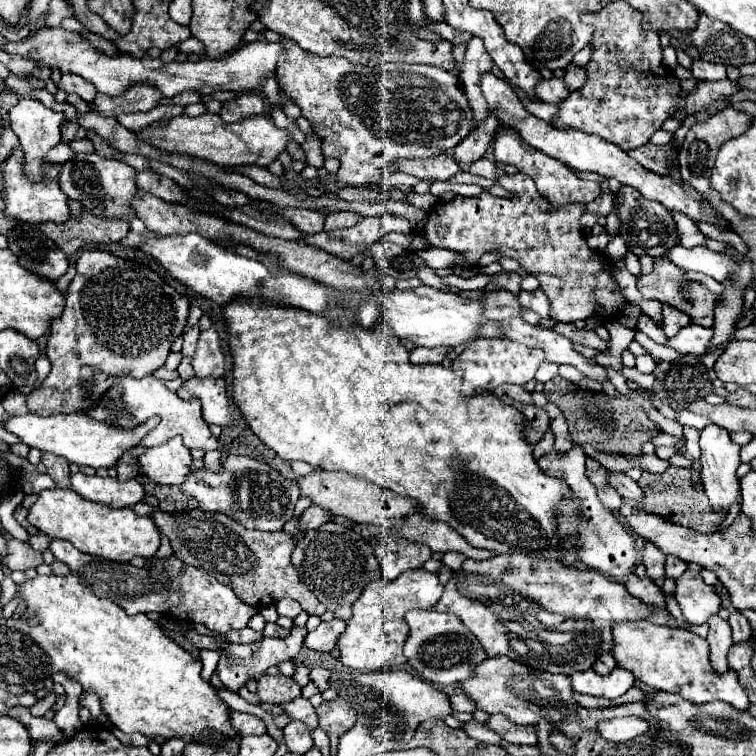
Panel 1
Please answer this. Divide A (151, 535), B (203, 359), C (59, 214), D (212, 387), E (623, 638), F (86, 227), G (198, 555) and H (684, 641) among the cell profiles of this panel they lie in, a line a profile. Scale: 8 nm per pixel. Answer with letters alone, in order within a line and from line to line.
A
B
C
D
E H
F
G

